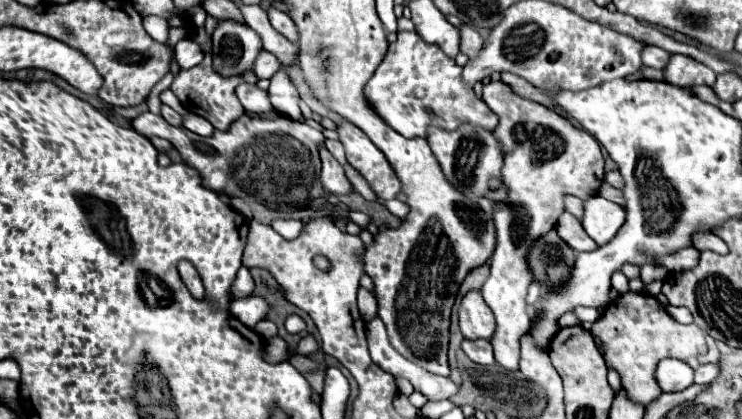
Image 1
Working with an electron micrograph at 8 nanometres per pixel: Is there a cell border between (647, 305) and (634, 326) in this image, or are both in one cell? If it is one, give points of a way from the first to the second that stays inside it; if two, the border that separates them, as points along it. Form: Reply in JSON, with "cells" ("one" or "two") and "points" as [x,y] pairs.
{"cells":"one","points":[[645,319]]}

